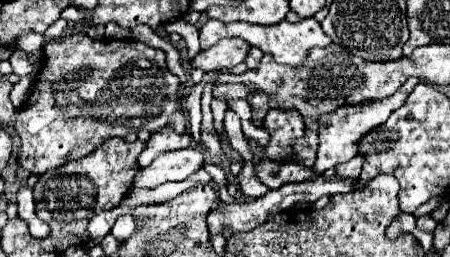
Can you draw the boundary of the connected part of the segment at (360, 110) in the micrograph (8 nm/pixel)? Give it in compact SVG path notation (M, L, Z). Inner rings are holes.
M410 77L400 86L400 90L394 96L390 96L390 98L384 98L380 102L364 102L364 104L356 104L356 106L342 106L340 110L336 110L332 114L322 114L320 116L320 146L318 146L314 172L316 174L324 174L324 170L334 168L334 166L354 158L358 154L358 142L368 132L372 132L376 126L382 126L388 120L388 116L406 102L408 94L413 91L414 86L418 82L418 78Z

